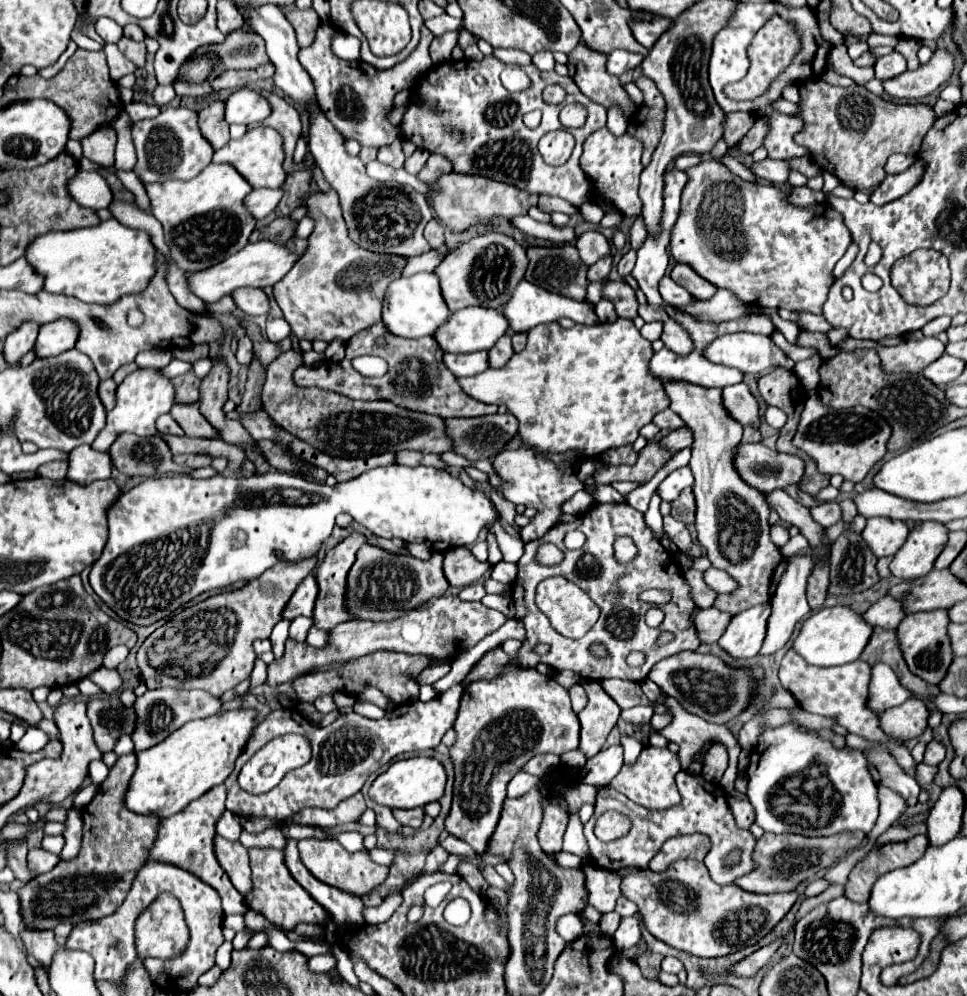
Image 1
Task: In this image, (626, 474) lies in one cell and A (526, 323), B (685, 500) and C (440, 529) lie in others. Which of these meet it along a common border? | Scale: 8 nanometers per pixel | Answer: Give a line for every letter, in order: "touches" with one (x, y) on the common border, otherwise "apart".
A: apart
B: apart
C: apart

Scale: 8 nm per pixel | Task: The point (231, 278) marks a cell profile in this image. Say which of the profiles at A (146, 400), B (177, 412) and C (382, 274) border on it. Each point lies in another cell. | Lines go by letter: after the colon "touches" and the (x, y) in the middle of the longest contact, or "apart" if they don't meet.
A: apart
B: apart
C: touches (287, 273)

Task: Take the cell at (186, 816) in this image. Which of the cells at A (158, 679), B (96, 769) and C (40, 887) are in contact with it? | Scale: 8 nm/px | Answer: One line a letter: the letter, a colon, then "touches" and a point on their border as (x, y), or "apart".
A: apart
B: apart
C: touches (154, 840)

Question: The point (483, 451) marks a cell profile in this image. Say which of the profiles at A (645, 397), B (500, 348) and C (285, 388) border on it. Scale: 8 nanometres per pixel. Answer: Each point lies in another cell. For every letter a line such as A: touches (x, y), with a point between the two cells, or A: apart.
A: touches (516, 419)
B: apart
C: touches (445, 435)

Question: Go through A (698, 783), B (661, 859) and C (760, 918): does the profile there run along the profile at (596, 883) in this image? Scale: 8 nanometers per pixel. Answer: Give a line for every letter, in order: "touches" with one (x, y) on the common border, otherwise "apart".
A: touches (604, 868)
B: apart
C: touches (620, 884)

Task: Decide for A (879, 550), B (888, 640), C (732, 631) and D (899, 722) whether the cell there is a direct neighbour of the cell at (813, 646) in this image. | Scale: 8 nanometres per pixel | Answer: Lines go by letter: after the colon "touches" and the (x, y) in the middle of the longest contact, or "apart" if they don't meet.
A: apart
B: touches (866, 644)
C: apart
D: apart

